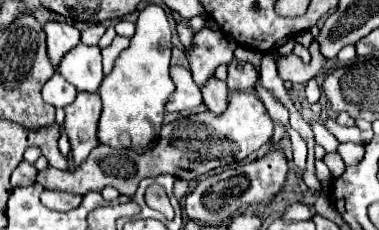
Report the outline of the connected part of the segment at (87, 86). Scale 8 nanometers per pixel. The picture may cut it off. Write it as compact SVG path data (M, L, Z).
M78 43L62 57L58 73L64 75L66 81L72 83L78 91L96 93L104 77L100 47Z

